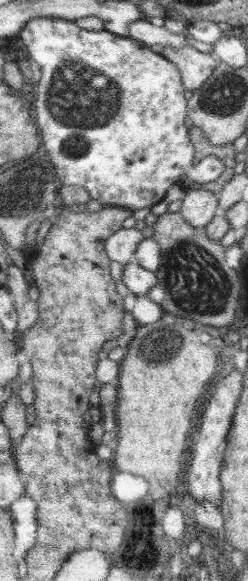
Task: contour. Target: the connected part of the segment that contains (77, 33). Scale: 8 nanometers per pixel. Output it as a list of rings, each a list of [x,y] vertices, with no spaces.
[[[35,17],[26,23],[19,33],[30,59],[38,63],[42,73],[40,81],[31,87],[32,115],[35,125],[40,128],[40,139],[48,151],[48,158],[54,166],[60,187],[64,185],[83,187],[90,194],[91,199],[104,206],[114,205],[136,211],[144,207],[153,207],[164,199],[167,189],[172,184],[180,184],[181,178],[185,177],[196,163],[194,161],[195,147],[190,142],[189,129],[184,120],[187,117],[187,100],[184,91],[187,89],[183,86],[181,73],[176,65],[162,54],[150,50],[149,46],[144,46],[142,42],[131,37],[118,37],[106,30],[86,30],[80,28],[75,22],[62,18]]]

